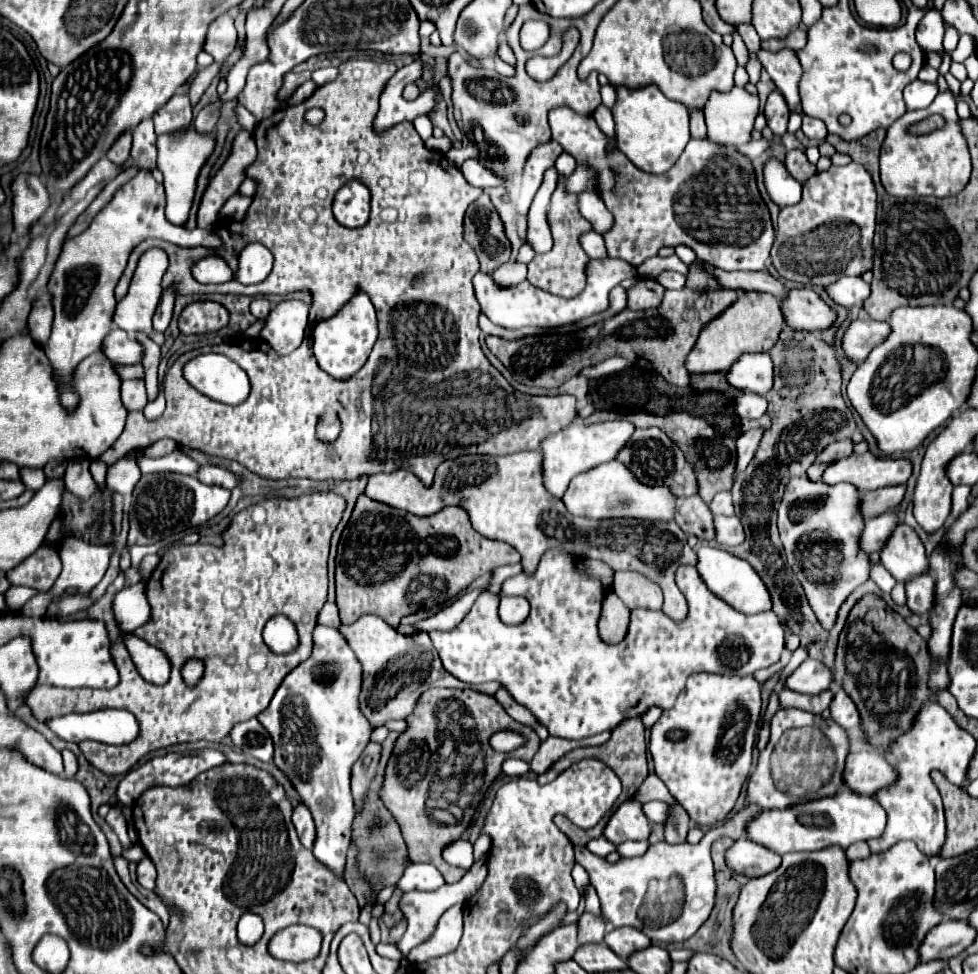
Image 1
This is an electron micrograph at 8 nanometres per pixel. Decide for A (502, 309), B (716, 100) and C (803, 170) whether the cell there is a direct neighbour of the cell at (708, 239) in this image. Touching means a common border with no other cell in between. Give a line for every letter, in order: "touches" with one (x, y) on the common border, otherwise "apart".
A: touches (622, 260)
B: touches (720, 143)
C: apart

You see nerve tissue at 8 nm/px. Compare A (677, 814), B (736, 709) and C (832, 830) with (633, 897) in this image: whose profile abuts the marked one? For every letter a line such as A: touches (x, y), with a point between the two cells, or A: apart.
A: touches (673, 844)
B: touches (717, 824)
C: touches (749, 822)

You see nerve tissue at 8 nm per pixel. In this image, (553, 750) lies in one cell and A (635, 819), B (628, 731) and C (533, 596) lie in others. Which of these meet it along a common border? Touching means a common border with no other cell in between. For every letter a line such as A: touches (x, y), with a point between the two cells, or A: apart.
A: apart
B: touches (594, 745)
C: touches (572, 739)

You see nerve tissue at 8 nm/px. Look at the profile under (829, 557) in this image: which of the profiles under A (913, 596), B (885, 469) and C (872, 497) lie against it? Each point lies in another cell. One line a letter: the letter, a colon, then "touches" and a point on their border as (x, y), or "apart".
A: apart
B: touches (846, 482)
C: touches (861, 506)

